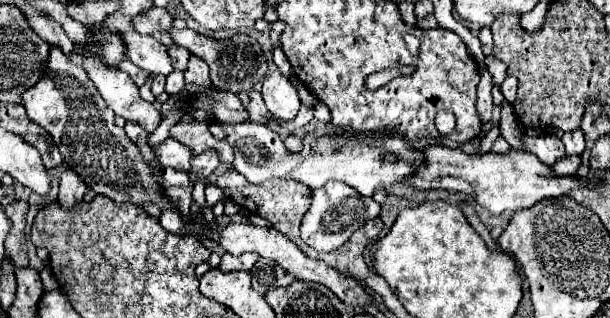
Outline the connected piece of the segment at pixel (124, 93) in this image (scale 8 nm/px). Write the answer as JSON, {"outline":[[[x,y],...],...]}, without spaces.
{"outline":[[[84,52],[84,54],[82,54],[82,62],[84,62],[84,70],[86,70],[86,74],[88,74],[90,80],[96,84],[96,88],[98,88],[98,92],[102,94],[106,106],[108,106],[110,110],[114,110],[116,116],[122,116],[126,122],[140,124],[148,134],[152,134],[152,132],[156,130],[156,126],[158,126],[160,120],[162,120],[160,112],[154,108],[154,104],[144,102],[144,100],[140,98],[140,94],[138,94],[138,86],[132,84],[130,76],[126,76],[126,72],[122,72],[120,68],[104,66],[104,62],[102,62],[98,56],[90,54],[90,52]]]}

